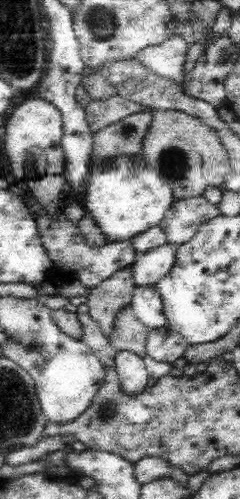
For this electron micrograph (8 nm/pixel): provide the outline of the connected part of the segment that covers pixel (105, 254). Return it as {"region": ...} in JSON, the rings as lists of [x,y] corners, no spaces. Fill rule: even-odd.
{"region":[[[43,208],[39,209],[35,214],[35,222],[42,245],[53,263],[47,278],[48,283],[53,286],[60,286],[62,278],[69,277],[80,280],[90,289],[95,288],[116,274],[119,269],[133,264],[137,258],[138,253],[132,247],[130,240],[109,241],[102,247],[88,245],[78,224],[72,222],[62,208],[59,208],[58,215],[49,215]]]}

